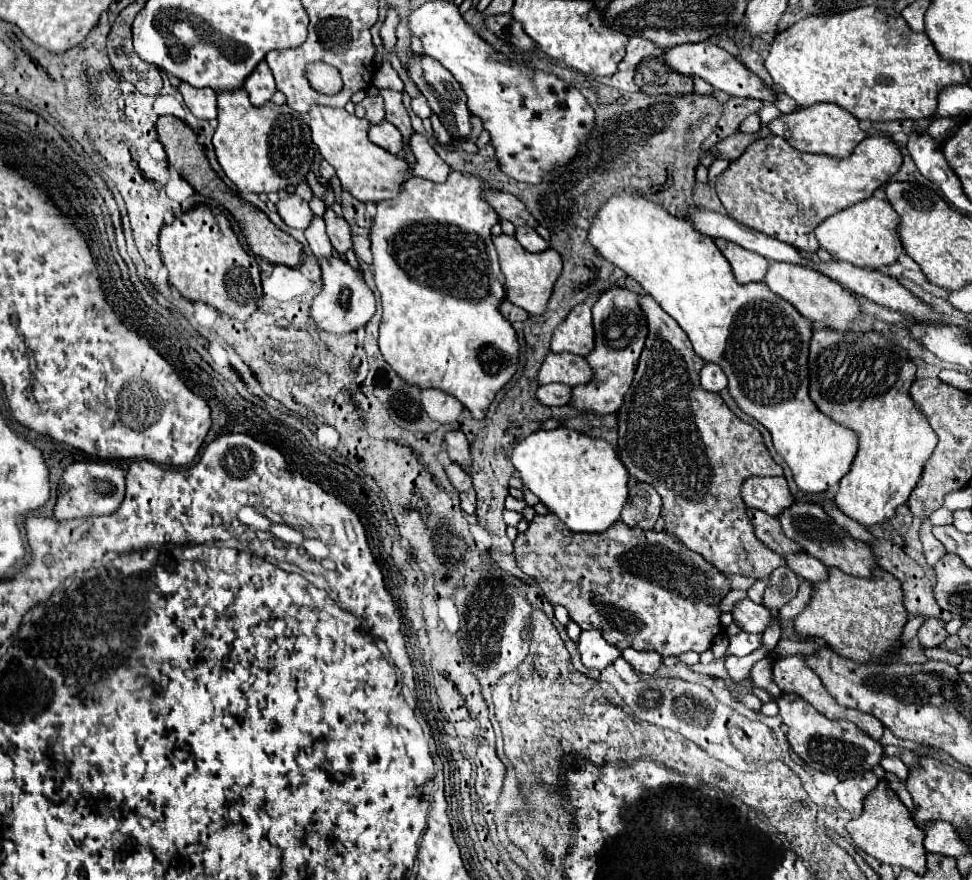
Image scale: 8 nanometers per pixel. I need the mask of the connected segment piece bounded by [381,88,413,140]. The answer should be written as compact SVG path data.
M381 90L381 96L385 100L385 112L387 112L387 122L391 122L393 126L397 126L403 134L403 138L407 140L409 134L413 132L411 128L411 120L409 120L409 112L403 106L403 94L395 92L395 90Z

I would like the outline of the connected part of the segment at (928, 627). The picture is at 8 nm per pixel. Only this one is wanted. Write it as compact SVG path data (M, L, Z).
M927 618L923 622L923 626L919 628L919 642L925 646L925 648L935 648L935 646L941 646L943 640L947 638L949 634L945 632L945 624L939 620L939 618Z

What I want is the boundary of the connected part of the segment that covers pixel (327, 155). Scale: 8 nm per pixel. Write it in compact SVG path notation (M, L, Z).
M315 106L307 116L307 124L313 132L313 142L317 144L321 156L335 168L343 190L349 192L353 198L357 198L359 202L377 204L401 192L401 184L411 172L411 166L405 158L383 150L367 138L371 126L367 120L361 120L355 114L349 114L341 108L333 110L327 106Z

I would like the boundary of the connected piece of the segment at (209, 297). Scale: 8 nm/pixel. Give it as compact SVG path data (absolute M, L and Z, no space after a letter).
M199 204L177 216L171 224L165 224L159 234L159 248L163 264L169 270L169 282L191 302L205 302L219 312L245 322L257 310L257 298L263 294L259 266L249 256L231 222L219 208Z

